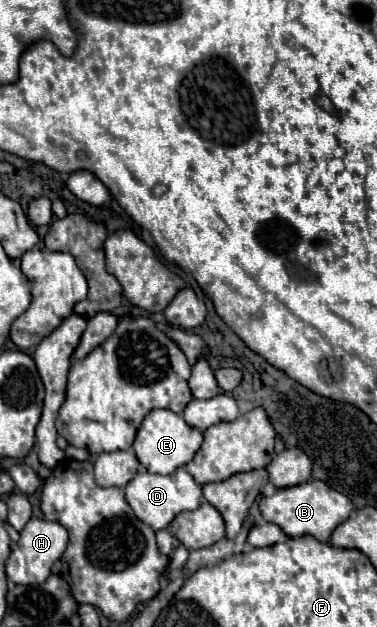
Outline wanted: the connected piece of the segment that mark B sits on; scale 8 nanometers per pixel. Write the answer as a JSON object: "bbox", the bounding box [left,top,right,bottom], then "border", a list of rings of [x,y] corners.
{"bbox":[260,480,352,542],"border":[[[308,480],[300,486],[290,486],[290,488],[284,488],[284,490],[276,490],[274,496],[262,498],[260,500],[260,512],[268,522],[280,526],[286,536],[296,538],[296,536],[310,534],[310,536],[318,538],[320,542],[328,542],[334,528],[338,524],[342,524],[344,520],[348,520],[348,516],[352,512],[352,502],[348,500],[348,496],[332,490],[324,482]]]}

